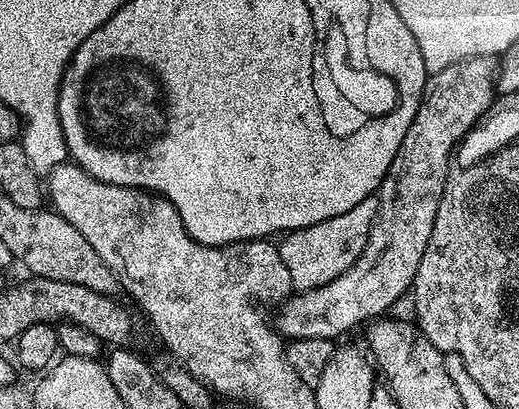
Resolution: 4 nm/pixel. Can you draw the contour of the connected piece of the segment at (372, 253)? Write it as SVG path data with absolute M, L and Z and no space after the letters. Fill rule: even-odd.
M475 56L447 65L442 71L426 79L424 96L415 112L415 120L411 120L411 128L407 128L407 136L403 136L403 144L399 144L399 152L395 160L391 160L391 168L376 195L377 215L359 260L355 260L355 264L351 264L351 268L347 268L347 272L340 274L331 284L294 293L280 303L276 311L277 318L275 314L275 325L282 339L337 340L340 334L355 329L360 322L365 324L388 315L392 311L389 309L404 294L406 297L410 293L415 272L419 272L419 260L423 260L423 248L427 248L427 240L431 240L431 228L435 224L435 212L439 212L439 200L443 196L450 157L468 131L494 105L497 68L498 63L493 58Z

